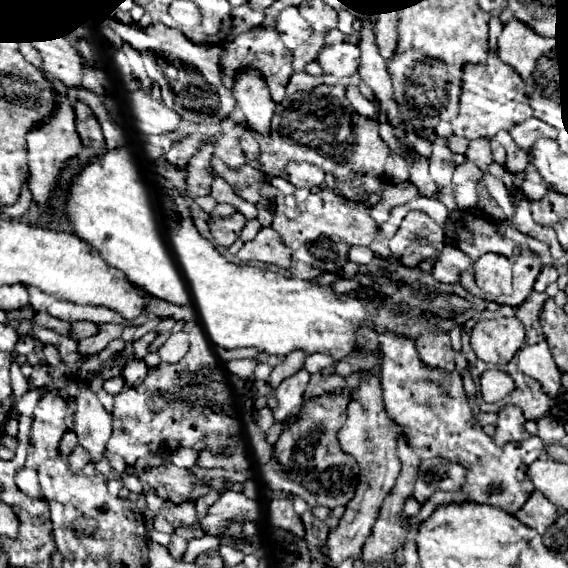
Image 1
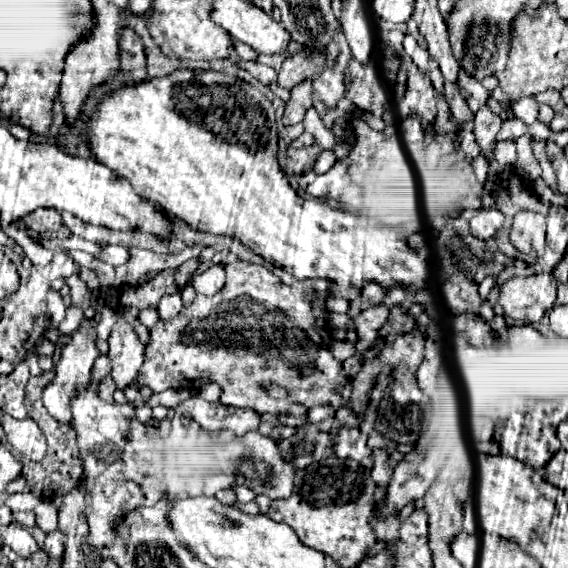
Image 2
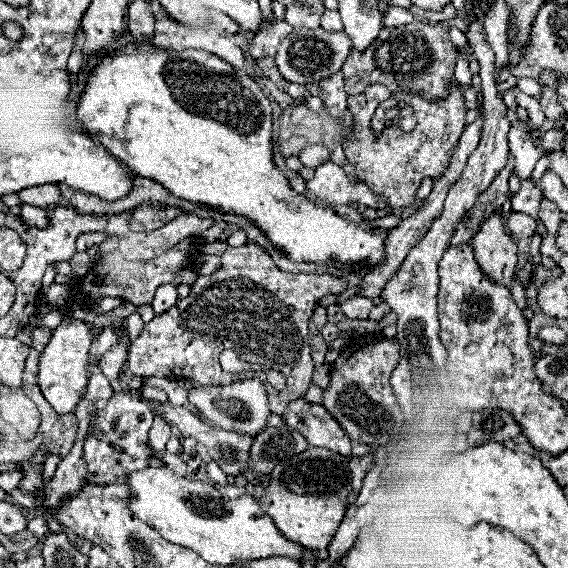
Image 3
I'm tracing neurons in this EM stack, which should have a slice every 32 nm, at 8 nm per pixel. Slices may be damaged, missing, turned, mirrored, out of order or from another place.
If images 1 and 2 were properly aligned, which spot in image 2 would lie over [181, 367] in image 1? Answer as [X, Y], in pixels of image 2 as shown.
[218, 301]

